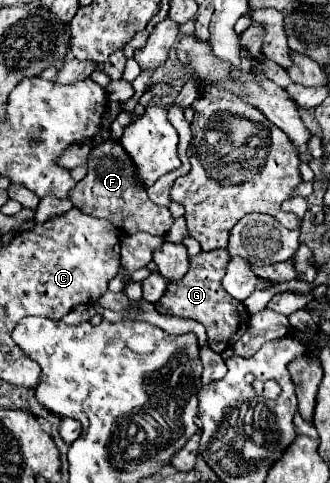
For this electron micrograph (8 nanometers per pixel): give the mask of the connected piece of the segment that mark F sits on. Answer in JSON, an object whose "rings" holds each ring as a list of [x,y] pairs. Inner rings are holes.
{"rings":[[[106,140],[92,148],[90,160],[86,164],[88,174],[70,190],[72,204],[90,214],[94,218],[104,218],[120,228],[124,234],[148,232],[154,236],[166,236],[174,218],[166,206],[154,204],[146,192],[134,190],[134,168],[130,168],[130,160],[126,160],[126,152],[116,140]]]}

